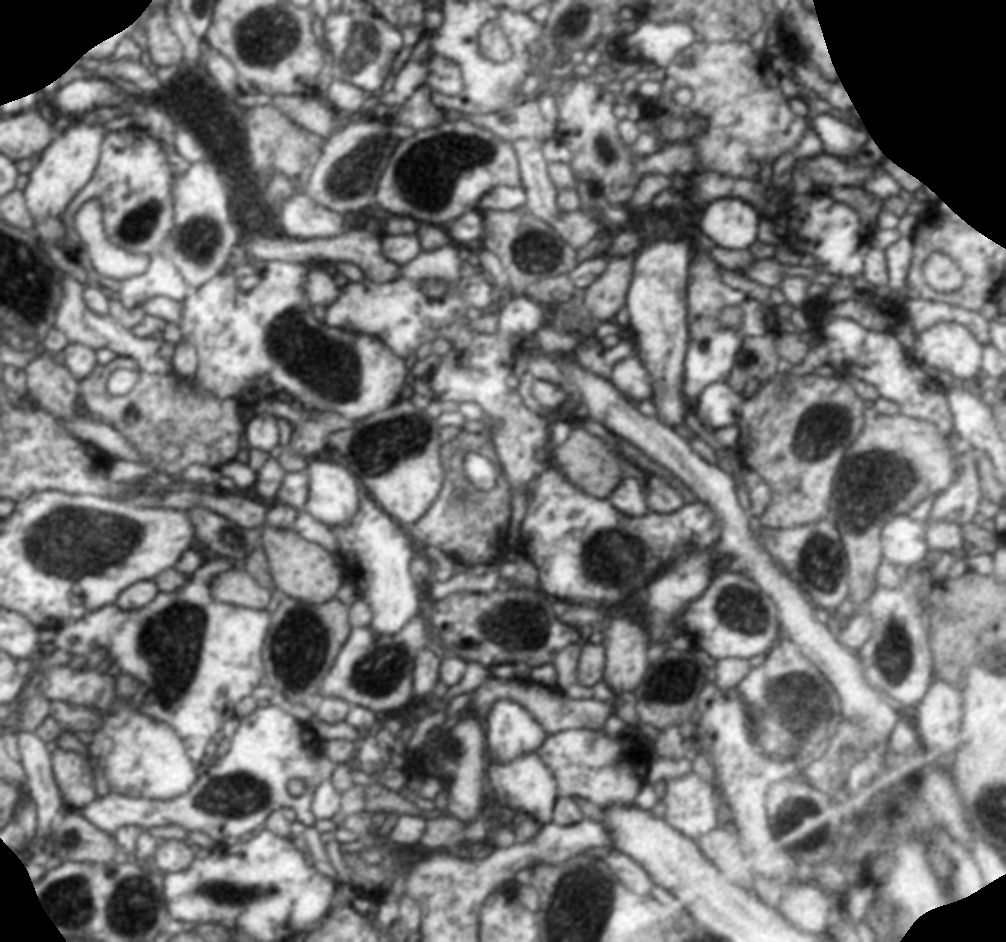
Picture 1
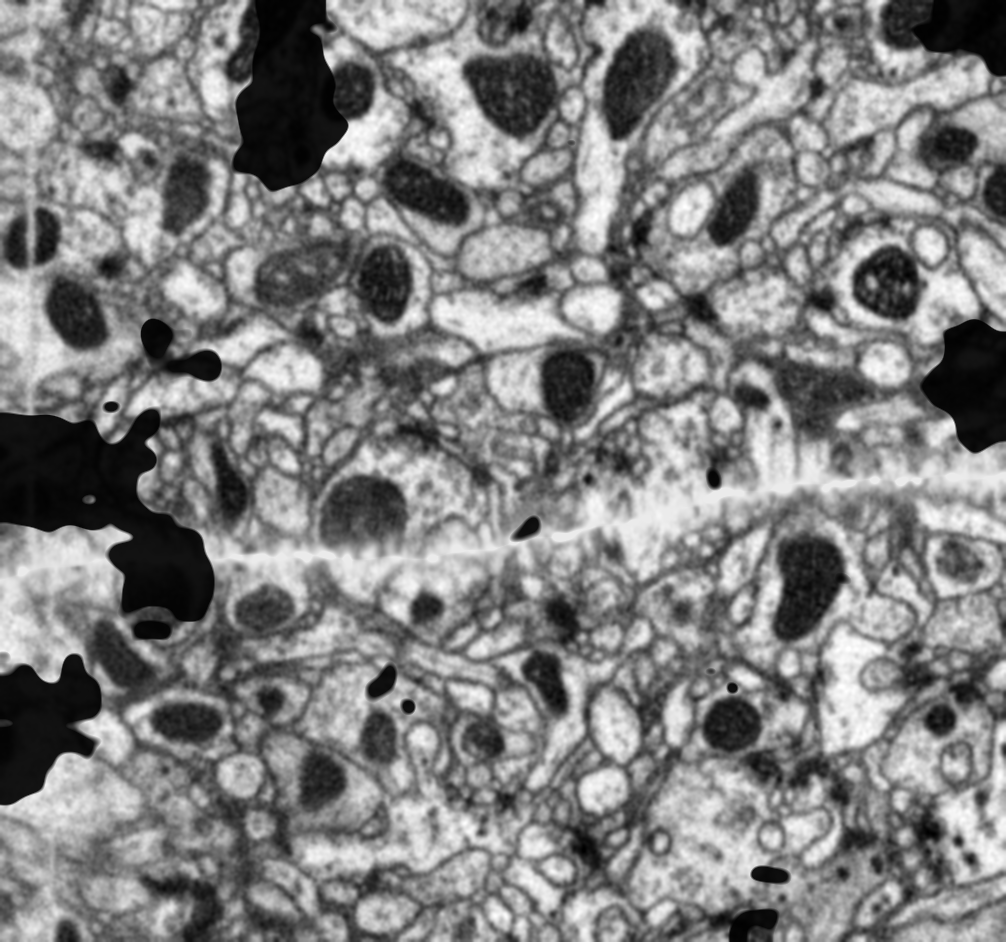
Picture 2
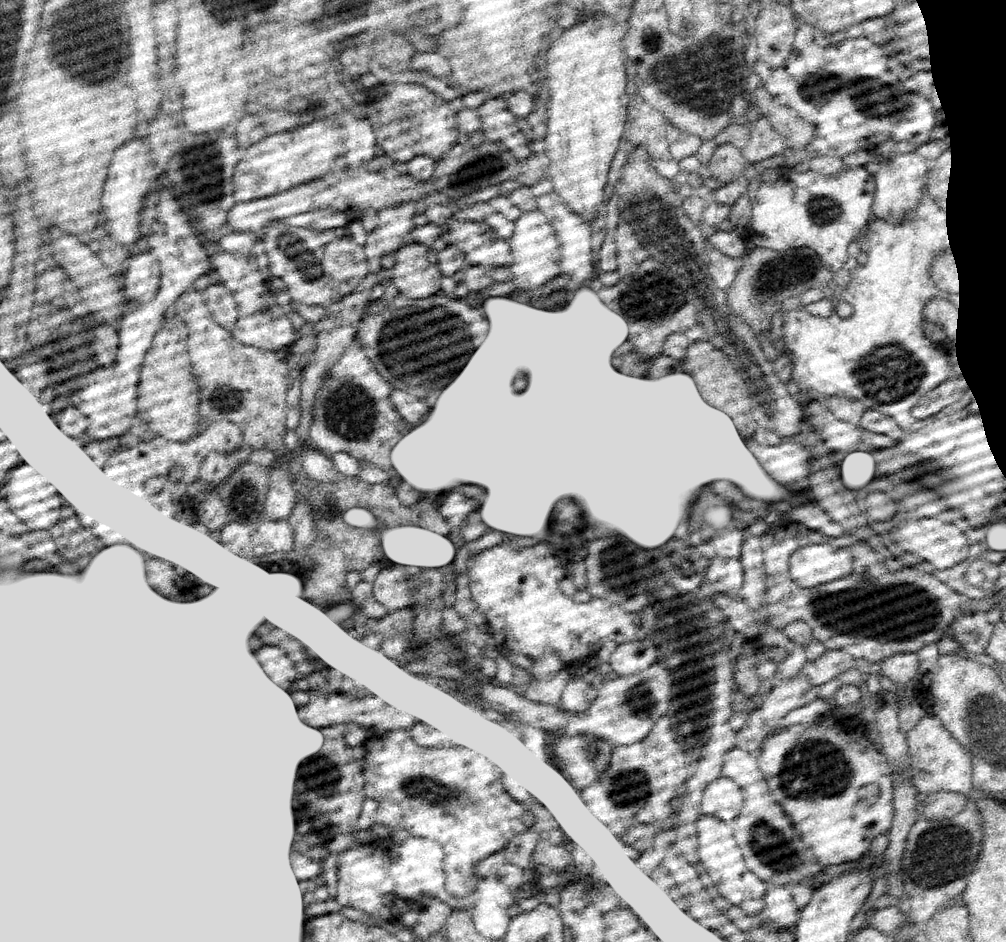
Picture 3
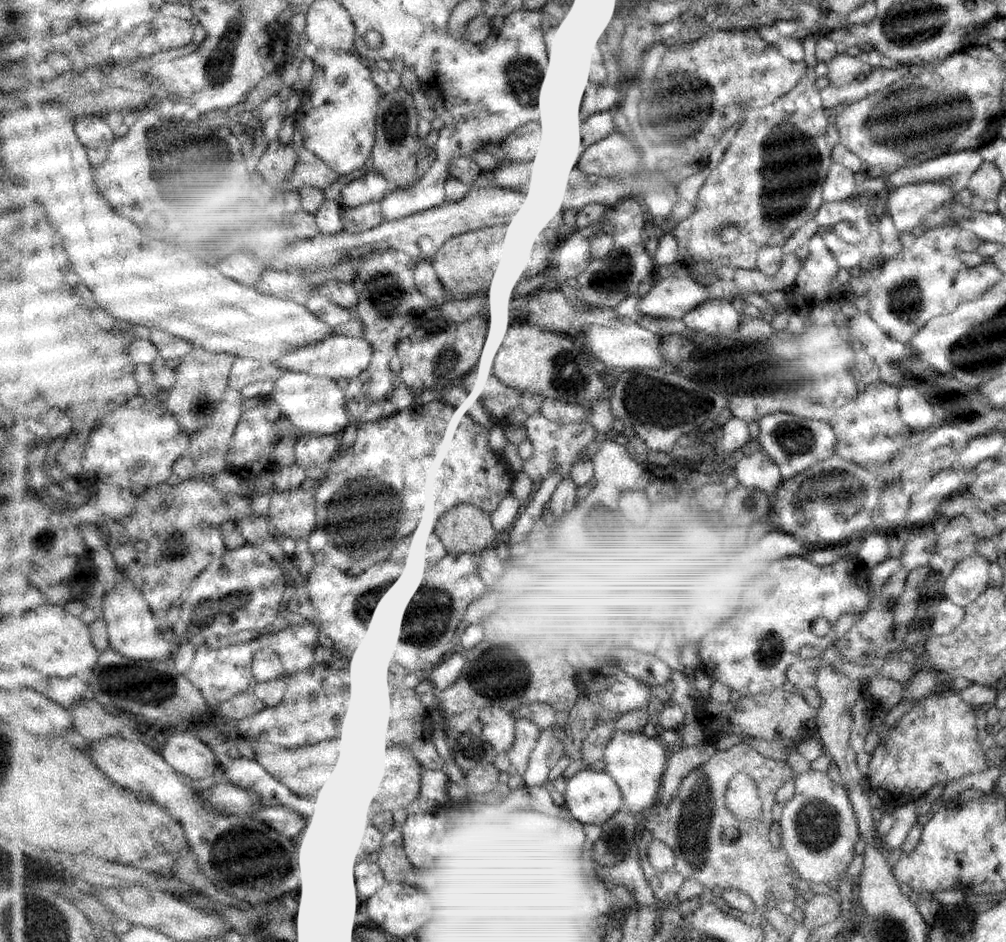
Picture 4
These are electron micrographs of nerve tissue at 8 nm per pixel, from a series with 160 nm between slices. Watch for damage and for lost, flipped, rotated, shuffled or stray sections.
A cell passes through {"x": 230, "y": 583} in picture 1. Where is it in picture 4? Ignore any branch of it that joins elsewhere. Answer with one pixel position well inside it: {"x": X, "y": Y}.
{"x": 617, "y": 154}

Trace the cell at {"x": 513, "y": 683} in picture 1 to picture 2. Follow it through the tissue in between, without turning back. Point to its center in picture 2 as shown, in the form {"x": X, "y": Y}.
{"x": 254, "y": 398}

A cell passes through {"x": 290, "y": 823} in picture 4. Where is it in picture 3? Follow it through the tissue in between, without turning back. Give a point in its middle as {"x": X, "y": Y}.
{"x": 105, "y": 343}

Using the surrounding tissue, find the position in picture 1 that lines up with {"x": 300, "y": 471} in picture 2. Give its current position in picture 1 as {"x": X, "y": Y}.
{"x": 600, "y": 638}

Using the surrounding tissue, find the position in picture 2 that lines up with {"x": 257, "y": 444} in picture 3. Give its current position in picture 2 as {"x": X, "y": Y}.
{"x": 423, "y": 712}

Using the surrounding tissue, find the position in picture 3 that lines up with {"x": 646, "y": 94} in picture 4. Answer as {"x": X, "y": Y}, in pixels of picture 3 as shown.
{"x": 916, "y": 460}

